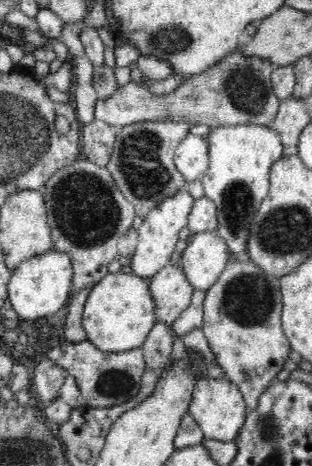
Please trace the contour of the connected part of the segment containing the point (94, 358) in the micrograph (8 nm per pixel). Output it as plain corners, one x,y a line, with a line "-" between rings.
87,340
77,343
64,342
60,347
49,349
45,358
54,361
74,376
87,408
107,408
132,399
140,391
143,383
141,379
146,369
145,355
141,348
121,353
106,353
94,348

